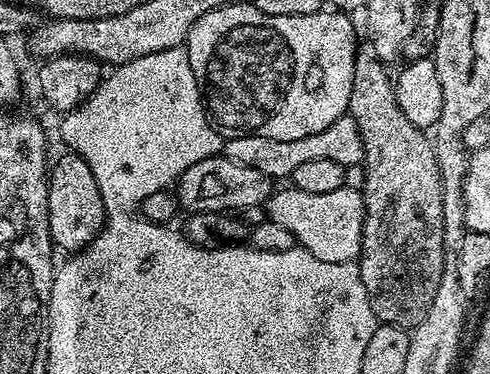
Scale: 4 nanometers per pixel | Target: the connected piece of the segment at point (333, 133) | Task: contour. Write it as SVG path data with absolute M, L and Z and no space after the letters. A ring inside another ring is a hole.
M344 115L325 127L325 131L317 131L317 135L309 135L305 139L269 139L252 133L228 136L223 143L222 156L244 167L253 167L253 171L261 171L261 175L266 177L287 179L293 171L297 171L297 167L312 159L333 159L333 163L343 166L360 164L363 159L363 140L361 131L357 131L357 123L350 115Z

